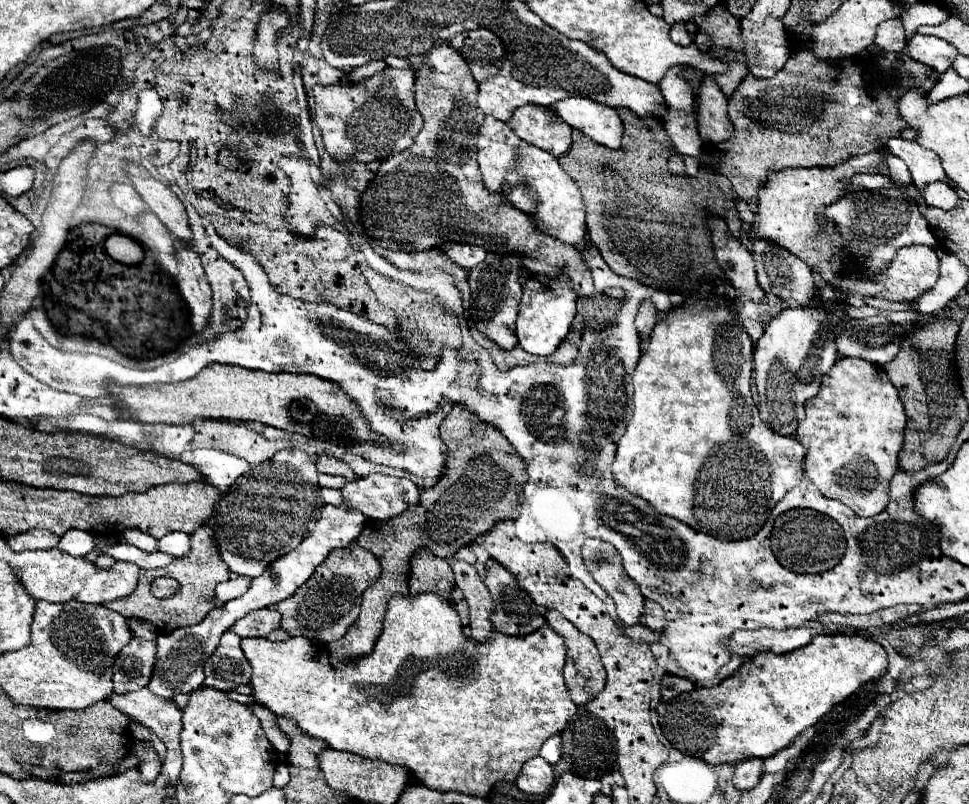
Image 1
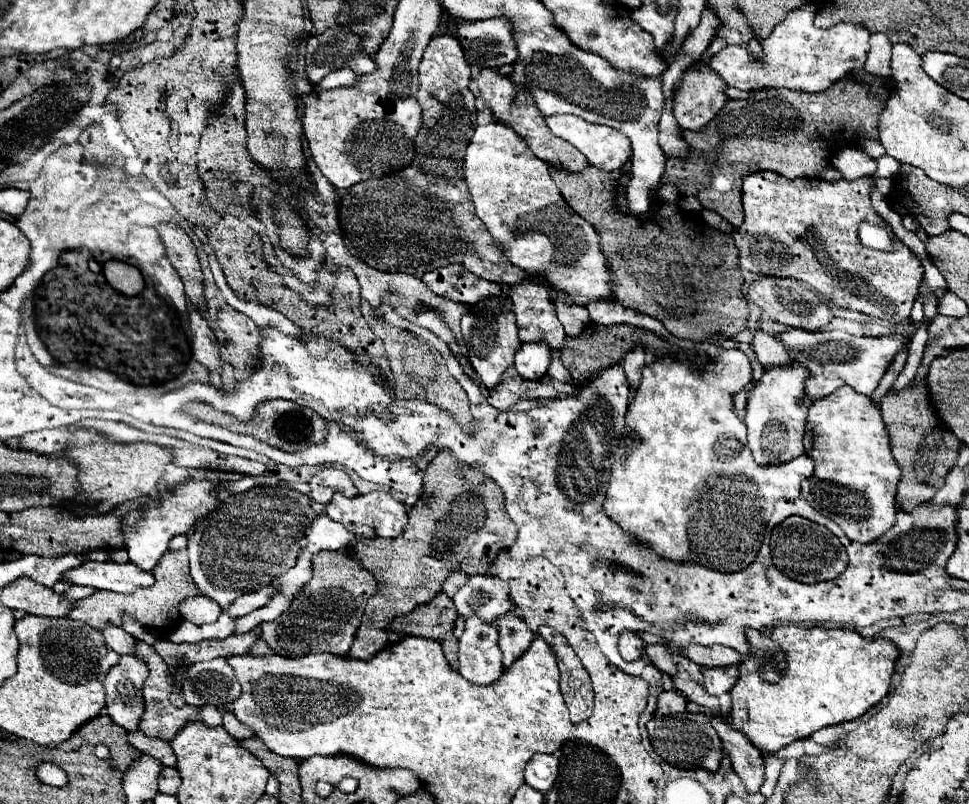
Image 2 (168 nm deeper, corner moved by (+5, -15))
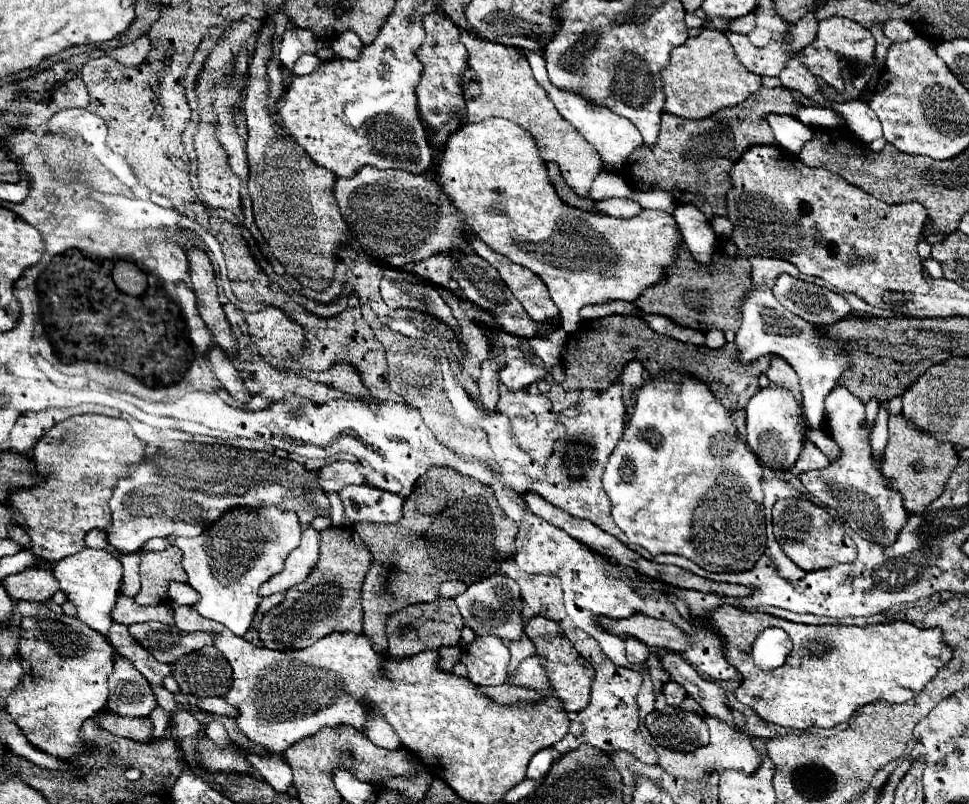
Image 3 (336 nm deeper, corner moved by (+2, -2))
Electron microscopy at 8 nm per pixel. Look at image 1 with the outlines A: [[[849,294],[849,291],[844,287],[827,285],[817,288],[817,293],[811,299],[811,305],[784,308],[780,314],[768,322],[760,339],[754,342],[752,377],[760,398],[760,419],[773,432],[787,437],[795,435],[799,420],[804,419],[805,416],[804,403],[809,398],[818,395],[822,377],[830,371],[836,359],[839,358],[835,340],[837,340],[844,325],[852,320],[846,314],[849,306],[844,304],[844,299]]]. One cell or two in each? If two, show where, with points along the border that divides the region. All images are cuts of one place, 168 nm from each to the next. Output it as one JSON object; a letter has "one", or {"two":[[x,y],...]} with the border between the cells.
{"A":"one"}

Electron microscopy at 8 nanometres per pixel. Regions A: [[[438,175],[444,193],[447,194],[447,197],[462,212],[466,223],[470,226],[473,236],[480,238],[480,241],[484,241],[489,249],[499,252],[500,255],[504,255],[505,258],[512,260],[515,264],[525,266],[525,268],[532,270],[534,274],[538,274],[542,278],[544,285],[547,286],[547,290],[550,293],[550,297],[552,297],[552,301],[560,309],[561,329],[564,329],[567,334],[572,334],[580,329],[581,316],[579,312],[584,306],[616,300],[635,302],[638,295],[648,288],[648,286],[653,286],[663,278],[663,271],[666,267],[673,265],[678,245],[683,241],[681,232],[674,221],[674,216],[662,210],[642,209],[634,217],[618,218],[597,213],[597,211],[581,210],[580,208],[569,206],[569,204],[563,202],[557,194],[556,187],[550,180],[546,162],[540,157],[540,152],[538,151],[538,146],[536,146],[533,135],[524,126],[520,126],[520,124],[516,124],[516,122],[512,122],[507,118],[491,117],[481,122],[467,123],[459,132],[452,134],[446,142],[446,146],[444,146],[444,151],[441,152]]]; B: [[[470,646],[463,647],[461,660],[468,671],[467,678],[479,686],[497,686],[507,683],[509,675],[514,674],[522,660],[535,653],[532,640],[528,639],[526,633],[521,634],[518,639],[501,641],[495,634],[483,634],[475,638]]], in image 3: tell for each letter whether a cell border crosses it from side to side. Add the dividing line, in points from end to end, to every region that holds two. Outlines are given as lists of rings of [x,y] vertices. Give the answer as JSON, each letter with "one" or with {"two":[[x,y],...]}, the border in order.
{"A":"one","B":{"two":[[507,641],[506,644],[510,656],[507,664],[507,672],[509,674]]}}

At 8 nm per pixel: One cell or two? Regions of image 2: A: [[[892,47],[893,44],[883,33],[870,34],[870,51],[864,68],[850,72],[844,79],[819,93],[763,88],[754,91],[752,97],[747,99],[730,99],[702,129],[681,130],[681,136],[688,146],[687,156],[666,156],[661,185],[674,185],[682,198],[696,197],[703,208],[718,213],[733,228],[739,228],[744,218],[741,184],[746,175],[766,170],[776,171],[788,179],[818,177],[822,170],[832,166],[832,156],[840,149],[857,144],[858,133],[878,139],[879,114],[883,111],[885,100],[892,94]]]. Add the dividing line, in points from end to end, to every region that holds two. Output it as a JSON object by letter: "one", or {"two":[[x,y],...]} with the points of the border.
{"A":{"two":[[863,69],[874,76],[889,78]]}}

